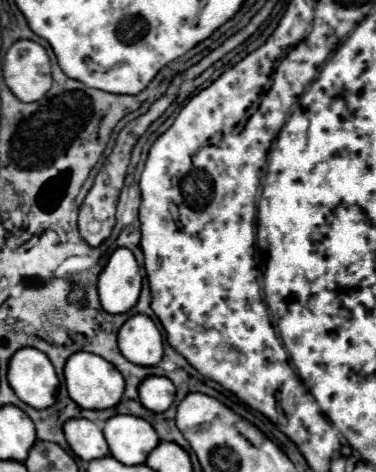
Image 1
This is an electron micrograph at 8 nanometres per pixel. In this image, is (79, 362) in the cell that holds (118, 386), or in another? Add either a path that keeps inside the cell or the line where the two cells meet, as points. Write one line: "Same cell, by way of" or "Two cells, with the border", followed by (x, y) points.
Same cell, by way of (97, 375), (83, 375)

